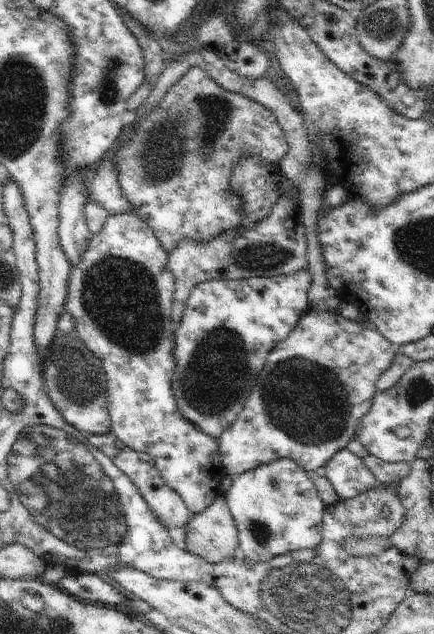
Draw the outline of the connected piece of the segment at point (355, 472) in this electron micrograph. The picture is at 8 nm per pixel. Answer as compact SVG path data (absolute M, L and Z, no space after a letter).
M345 448L325 465L326 477L340 500L356 498L373 487L374 478L364 461Z

